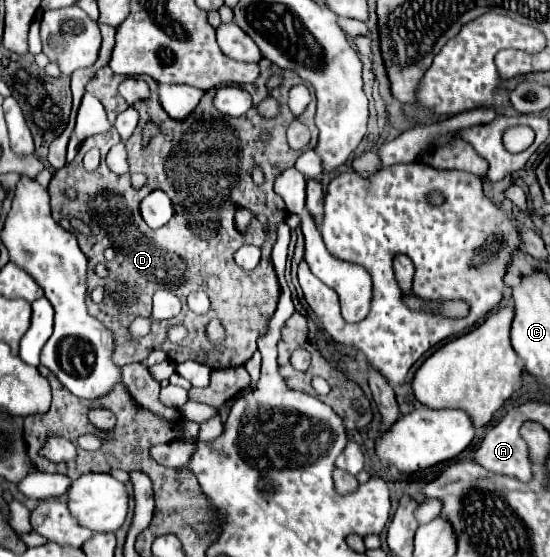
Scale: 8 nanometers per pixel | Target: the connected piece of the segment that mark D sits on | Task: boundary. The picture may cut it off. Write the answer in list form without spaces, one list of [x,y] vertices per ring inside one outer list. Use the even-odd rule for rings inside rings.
[[[261,59],[259,63],[261,75],[253,85],[247,85],[247,91],[253,97],[253,109],[249,109],[245,115],[239,119],[221,115],[213,107],[213,95],[215,91],[207,91],[205,97],[201,99],[199,107],[183,121],[171,119],[165,109],[159,105],[159,95],[157,95],[157,81],[153,77],[141,75],[149,87],[151,87],[151,97],[147,101],[133,103],[133,107],[139,111],[139,125],[133,131],[133,135],[127,139],[125,149],[129,153],[129,173],[117,175],[107,169],[105,165],[105,155],[107,151],[121,141],[119,133],[115,127],[111,127],[107,133],[93,135],[83,141],[77,157],[67,163],[63,169],[57,169],[53,173],[53,179],[49,183],[49,195],[51,195],[51,211],[53,219],[59,221],[67,231],[71,231],[69,219],[71,217],[81,217],[93,231],[89,239],[83,239],[83,235],[77,235],[79,247],[85,253],[89,267],[95,267],[97,263],[105,263],[103,259],[103,247],[105,243],[111,245],[117,253],[117,257],[109,263],[105,263],[109,275],[105,279],[97,277],[93,269],[87,271],[87,285],[89,291],[95,285],[103,285],[105,297],[99,305],[87,305],[89,313],[103,321],[107,329],[113,331],[115,337],[115,353],[113,361],[117,365],[127,365],[127,363],[143,363],[147,355],[153,349],[163,349],[173,363],[181,361],[199,361],[203,365],[209,365],[211,369],[225,369],[225,367],[241,367],[245,361],[253,355],[257,349],[255,339],[259,335],[259,319],[267,319],[273,309],[276,309],[280,290],[277,285],[277,277],[271,265],[271,243],[267,239],[265,227],[253,217],[247,231],[239,231],[235,223],[235,209],[247,209],[251,213],[263,213],[273,229],[273,225],[281,223],[287,215],[283,199],[275,195],[273,191],[273,181],[279,173],[285,169],[293,167],[299,155],[305,149],[313,149],[317,143],[317,127],[313,123],[315,115],[315,103],[309,103],[307,109],[295,117],[289,107],[287,107],[287,93],[293,85],[301,83],[301,79],[295,73],[283,71],[277,65],[273,65],[269,59]],[[271,75],[281,75],[283,83],[275,87],[273,91],[267,89],[267,79]],[[267,95],[273,95],[279,99],[283,111],[279,117],[265,121],[257,113],[257,103],[265,99]],[[293,119],[299,119],[305,123],[311,131],[311,141],[305,149],[291,149],[285,139],[285,131]],[[147,121],[157,121],[161,125],[161,135],[155,137],[147,147],[141,145],[141,129]],[[261,133],[269,133],[271,139],[265,143],[265,167],[263,171],[263,185],[253,183],[253,167],[259,163],[259,153],[257,149],[261,147]],[[89,147],[99,147],[101,149],[101,165],[97,171],[87,173],[83,169],[83,155],[89,151]],[[141,171],[147,173],[149,183],[145,189],[135,191],[131,187],[129,175]],[[65,189],[77,189],[79,199],[77,201],[67,201],[65,199]],[[153,189],[161,189],[169,195],[169,199],[175,205],[175,215],[173,221],[167,225],[151,231],[147,223],[143,221],[139,213],[139,203],[147,193]],[[241,245],[257,245],[261,247],[261,261],[253,271],[245,271],[235,265],[233,255]],[[157,289],[171,289],[181,301],[183,301],[183,311],[181,315],[169,319],[169,321],[153,321],[151,333],[141,339],[141,341],[129,341],[127,337],[127,325],[137,317],[137,315],[151,315],[151,297]],[[203,289],[209,299],[211,299],[211,309],[207,315],[195,315],[187,309],[185,299],[189,293]],[[209,319],[229,319],[229,329],[227,337],[221,345],[213,345],[205,339],[205,325]],[[173,325],[183,325],[187,329],[187,337],[179,343],[171,343],[167,339],[167,329]]]

